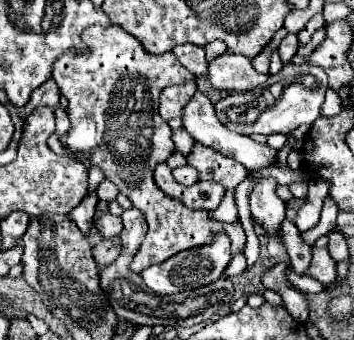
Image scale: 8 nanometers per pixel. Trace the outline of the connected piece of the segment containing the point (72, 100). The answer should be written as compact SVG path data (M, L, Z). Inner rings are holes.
M92 25L80 37L86 51L66 51L58 57L52 71L54 81L68 99L70 131L62 137L62 145L86 169L100 167L104 177L144 213L148 233L130 263L130 269L140 273L150 265L164 263L184 249L210 245L218 233L230 237L232 255L242 253L246 233L240 221L214 221L210 211L190 209L182 201L164 195L154 183L154 167L174 153L172 129L158 117L158 95L164 87L186 83L194 79L194 75L180 65L174 53L146 53L142 43L118 25L110 25L106 29Z

